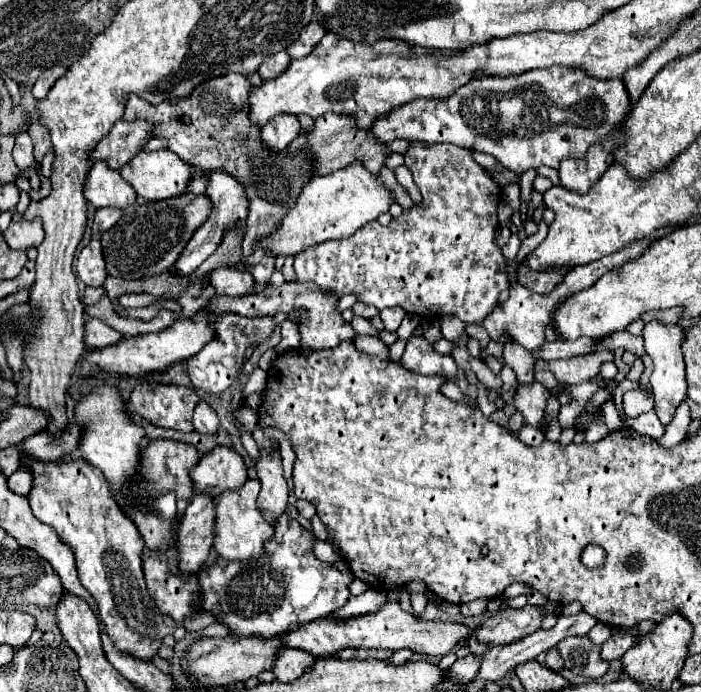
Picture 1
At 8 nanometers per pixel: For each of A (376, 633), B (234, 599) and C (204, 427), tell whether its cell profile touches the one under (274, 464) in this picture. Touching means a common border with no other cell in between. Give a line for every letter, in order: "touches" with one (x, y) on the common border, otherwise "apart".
A: apart
B: touches (278, 518)
C: apart

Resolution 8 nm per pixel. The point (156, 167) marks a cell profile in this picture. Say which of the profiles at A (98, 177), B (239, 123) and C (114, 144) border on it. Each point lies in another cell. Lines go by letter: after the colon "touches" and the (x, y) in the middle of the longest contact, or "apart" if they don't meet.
A: touches (129, 184)
B: touches (178, 156)
C: touches (131, 159)

